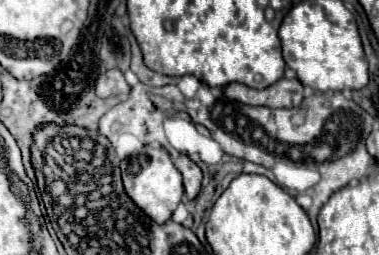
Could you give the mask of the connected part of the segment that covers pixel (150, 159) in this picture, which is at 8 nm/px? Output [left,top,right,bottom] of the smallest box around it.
[121,145,183,225]

